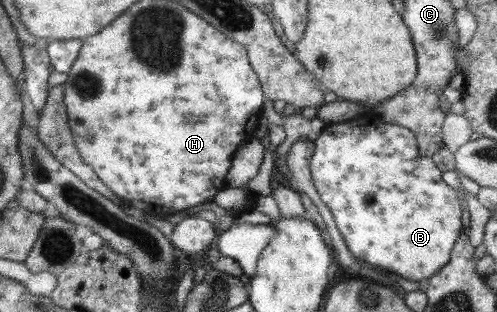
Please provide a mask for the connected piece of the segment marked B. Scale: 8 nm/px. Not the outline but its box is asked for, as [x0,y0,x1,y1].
[309,113,464,282]

